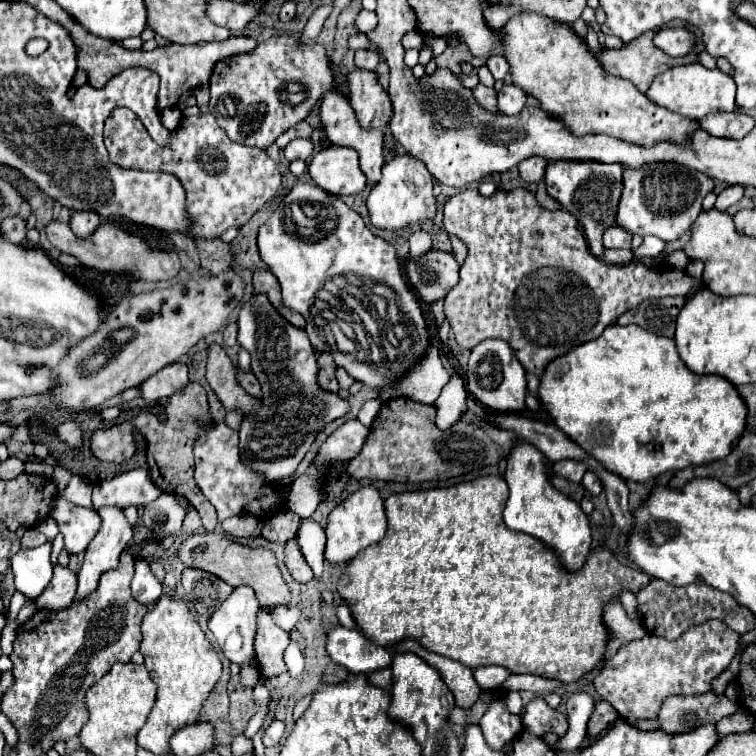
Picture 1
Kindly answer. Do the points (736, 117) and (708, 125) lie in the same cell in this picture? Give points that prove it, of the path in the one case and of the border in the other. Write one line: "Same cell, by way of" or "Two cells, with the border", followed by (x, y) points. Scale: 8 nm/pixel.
Same cell, by way of (722, 119)

